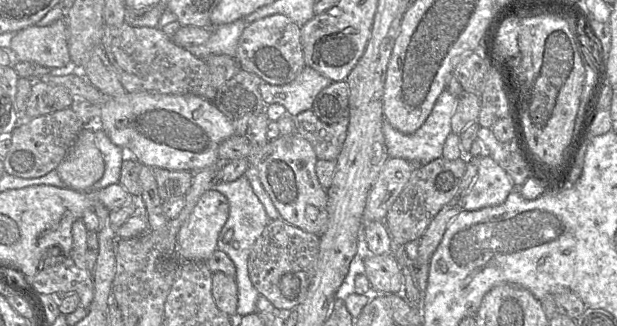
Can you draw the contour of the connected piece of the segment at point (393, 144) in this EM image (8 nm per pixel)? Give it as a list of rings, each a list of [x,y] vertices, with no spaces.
[[[444,90],[437,98],[424,124],[412,134],[404,134],[396,130],[384,117],[382,128],[389,158],[401,158],[418,165],[441,158],[446,138],[452,132],[451,119],[457,104],[458,97]]]

